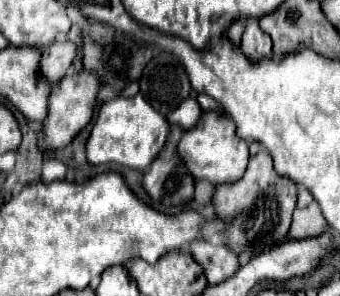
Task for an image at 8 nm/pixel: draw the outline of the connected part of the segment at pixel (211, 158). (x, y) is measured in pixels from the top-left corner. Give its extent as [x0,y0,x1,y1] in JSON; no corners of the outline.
[177,110,249,184]

